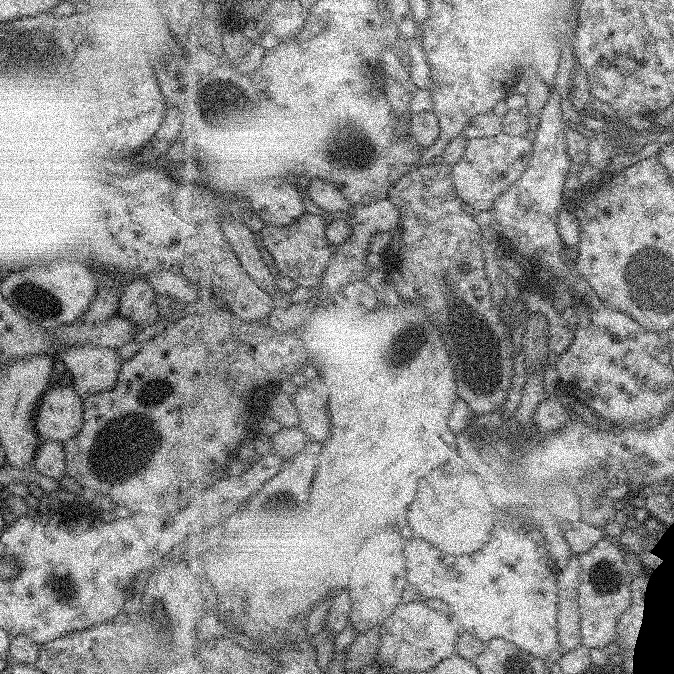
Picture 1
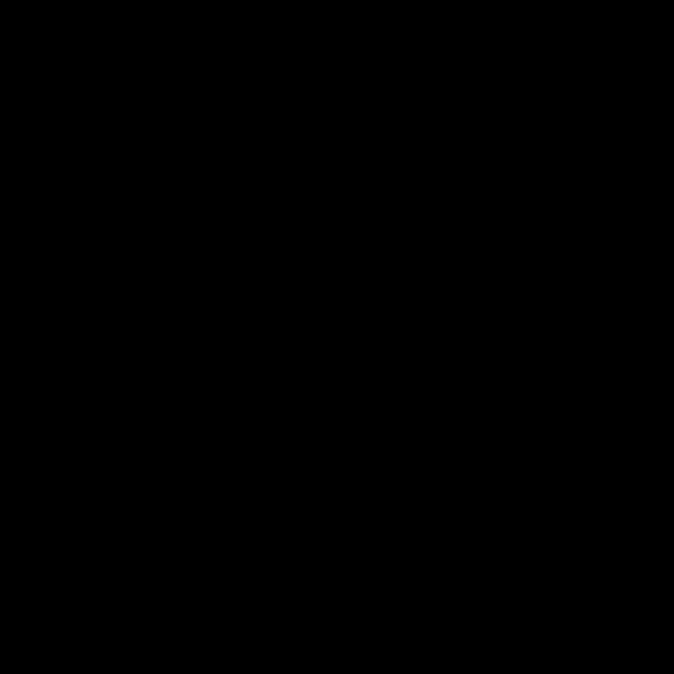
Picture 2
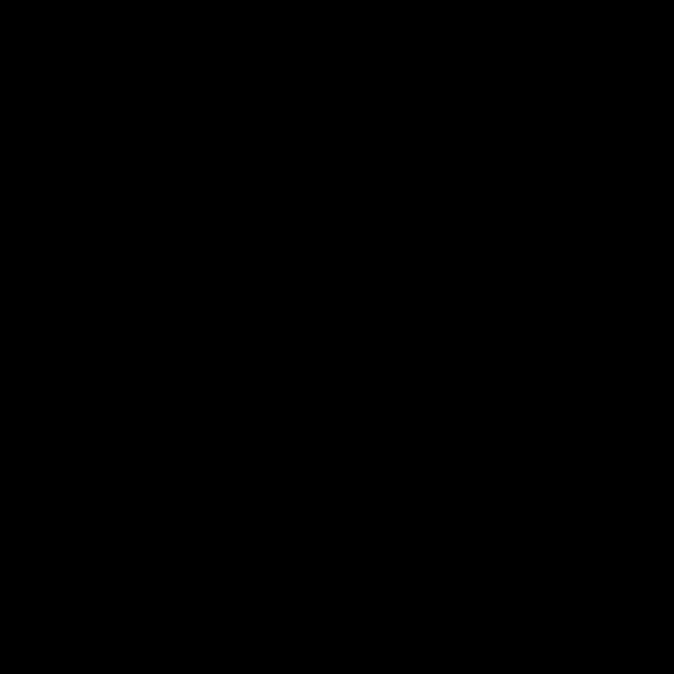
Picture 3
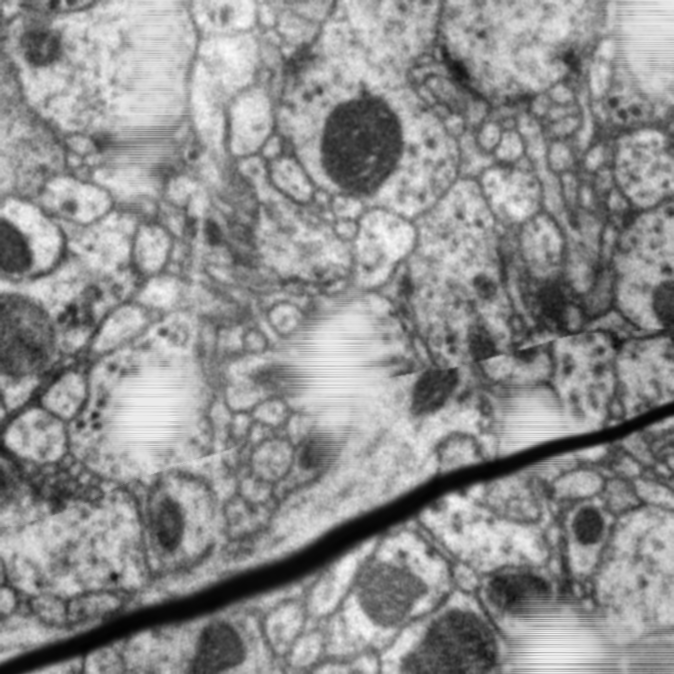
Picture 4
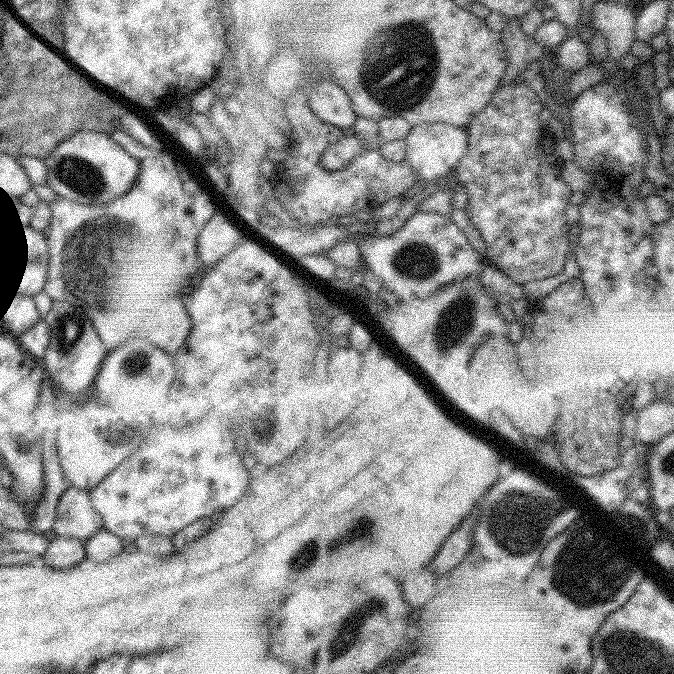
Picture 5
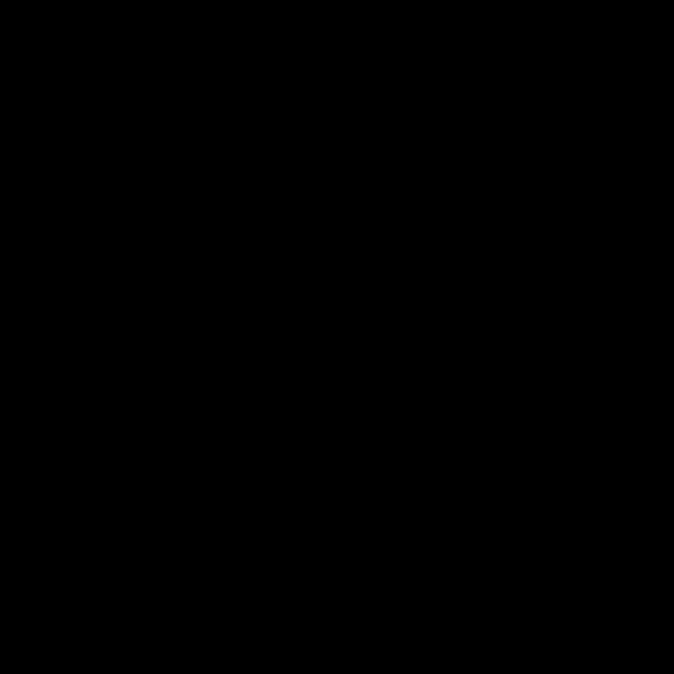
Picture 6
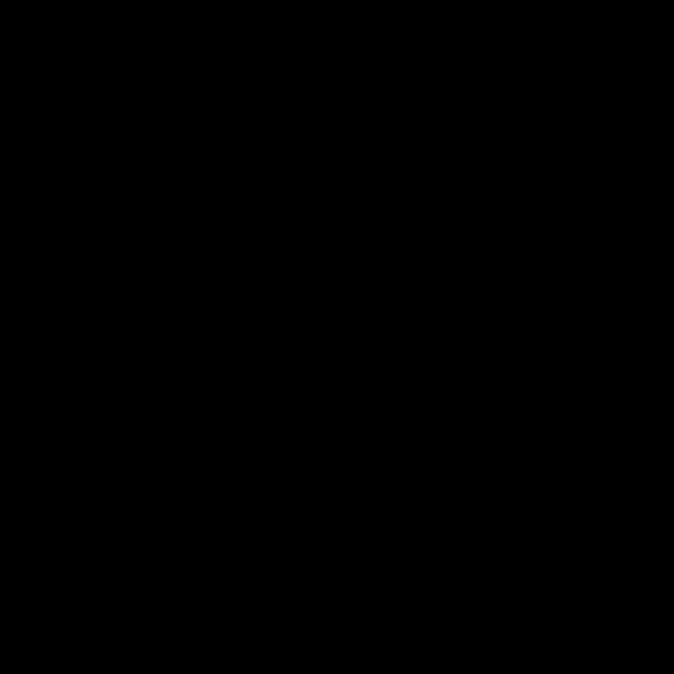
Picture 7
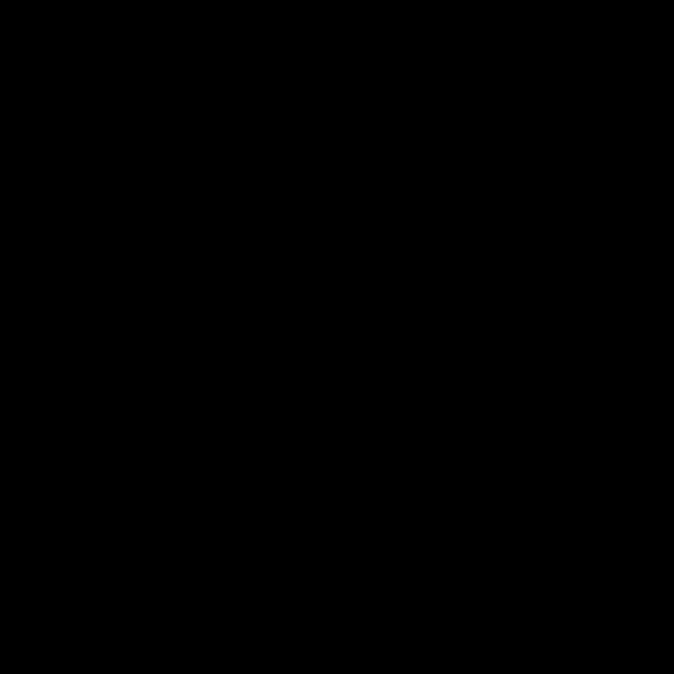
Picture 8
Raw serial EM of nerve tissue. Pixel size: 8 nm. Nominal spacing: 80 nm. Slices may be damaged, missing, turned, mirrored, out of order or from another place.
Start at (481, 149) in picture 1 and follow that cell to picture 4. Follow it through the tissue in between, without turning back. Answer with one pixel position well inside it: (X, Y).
(515, 196)

